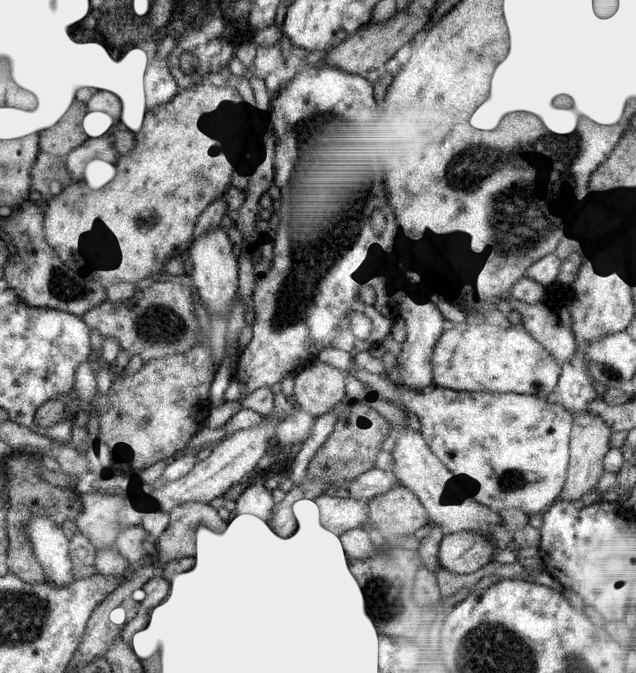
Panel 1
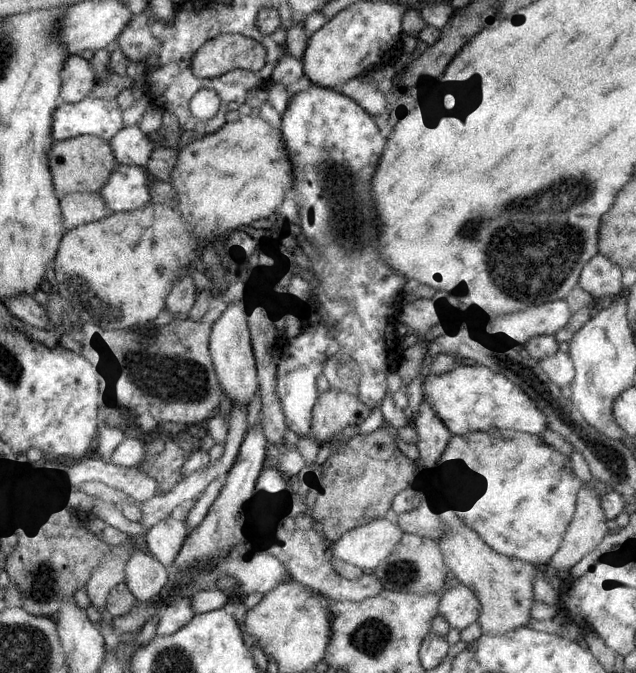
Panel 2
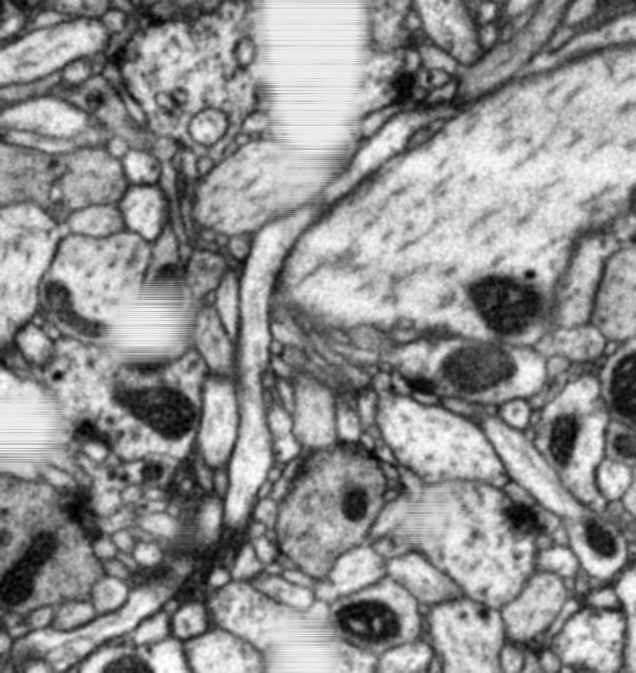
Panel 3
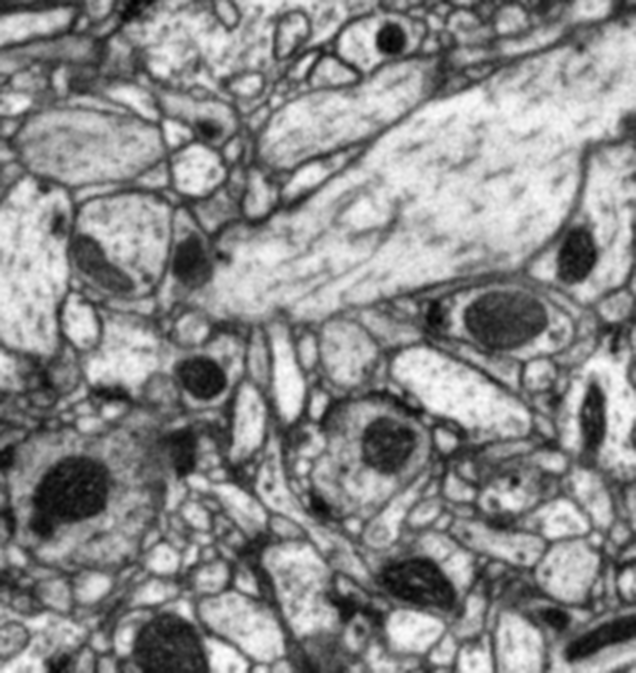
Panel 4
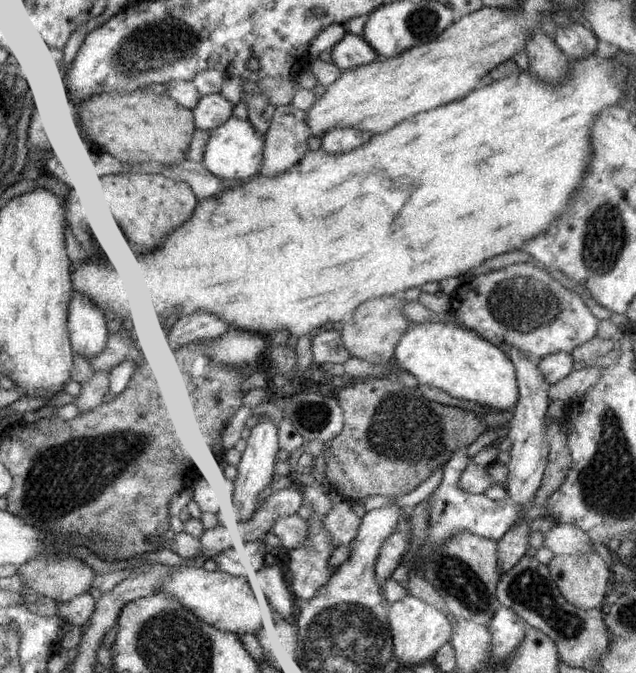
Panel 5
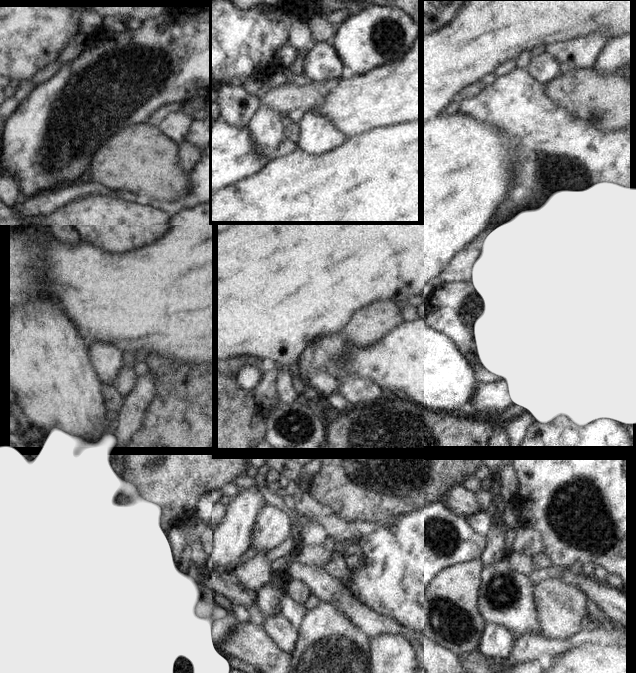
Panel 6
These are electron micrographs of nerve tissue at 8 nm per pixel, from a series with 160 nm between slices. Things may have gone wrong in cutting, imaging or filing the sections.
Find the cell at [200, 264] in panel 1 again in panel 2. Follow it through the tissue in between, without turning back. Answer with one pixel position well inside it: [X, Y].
[231, 350]

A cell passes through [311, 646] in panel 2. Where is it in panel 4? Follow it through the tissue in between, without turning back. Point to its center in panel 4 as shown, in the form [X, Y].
[254, 626]

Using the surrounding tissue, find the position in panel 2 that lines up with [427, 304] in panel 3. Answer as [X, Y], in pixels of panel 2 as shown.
[439, 260]

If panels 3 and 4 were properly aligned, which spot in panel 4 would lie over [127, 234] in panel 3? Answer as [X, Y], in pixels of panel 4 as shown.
[156, 194]

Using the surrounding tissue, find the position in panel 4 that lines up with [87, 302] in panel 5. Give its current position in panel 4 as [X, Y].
[86, 316]

